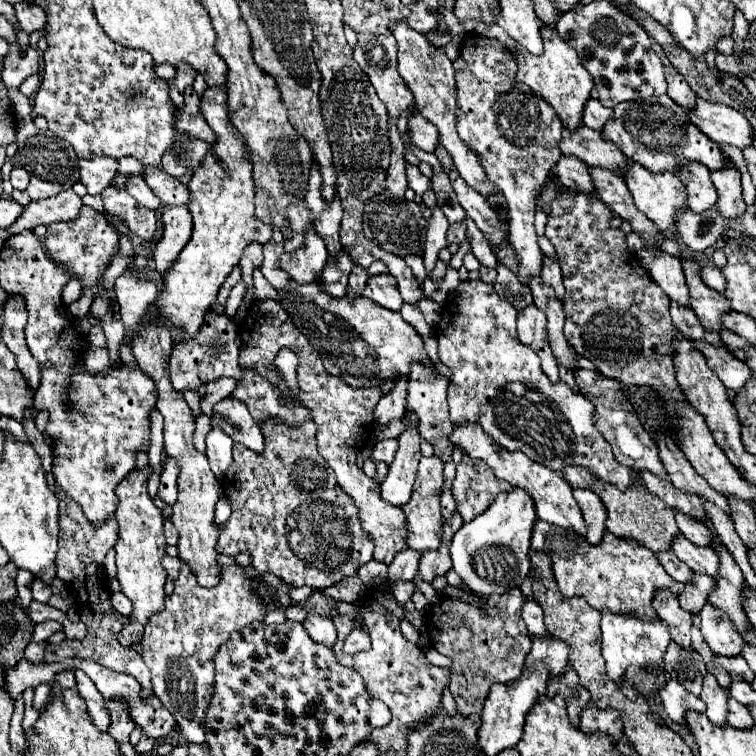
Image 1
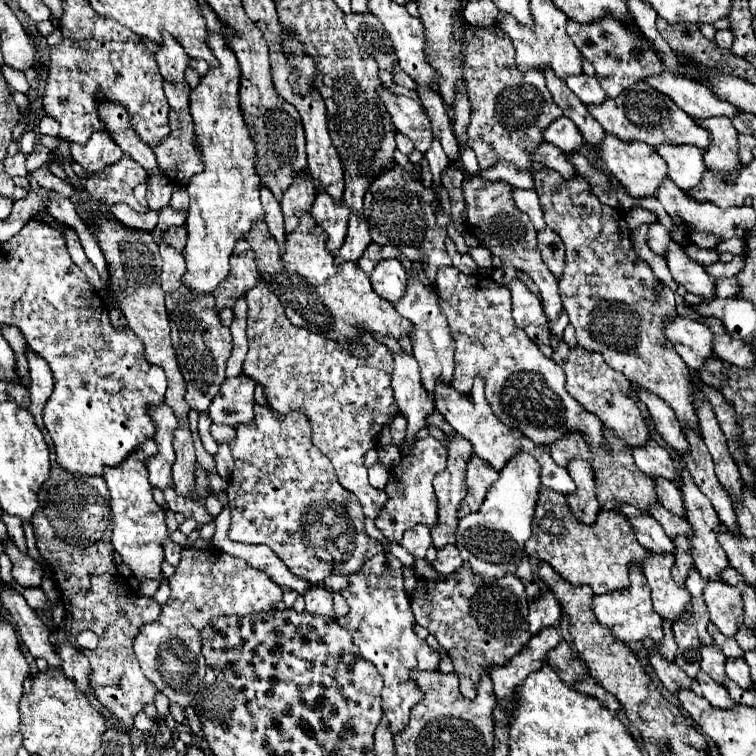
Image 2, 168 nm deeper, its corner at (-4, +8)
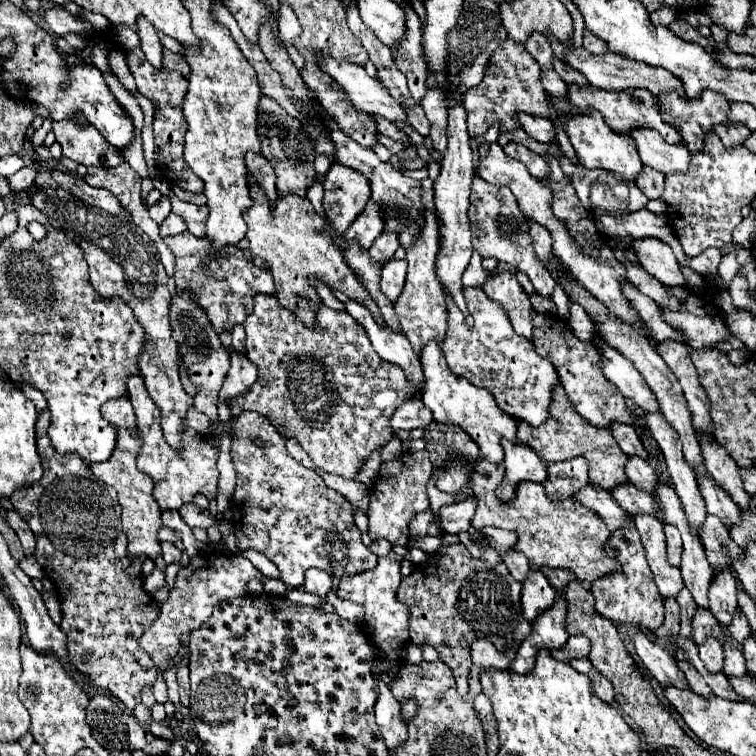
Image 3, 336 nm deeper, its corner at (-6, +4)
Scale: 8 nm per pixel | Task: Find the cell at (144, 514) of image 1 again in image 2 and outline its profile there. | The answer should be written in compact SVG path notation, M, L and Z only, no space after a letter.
M147 440L147 444L139 450L135 450L121 466L117 468L105 468L103 478L111 492L111 504L113 504L113 548L121 554L123 562L131 568L133 576L139 582L145 580L159 580L163 582L163 542L169 538L167 526L165 526L165 512L161 506L153 500L149 474L145 468L145 460L149 456L157 454L157 444Z

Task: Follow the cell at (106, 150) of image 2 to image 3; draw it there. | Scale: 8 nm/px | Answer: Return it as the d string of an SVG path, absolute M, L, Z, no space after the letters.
M61 120L53 122L53 132L57 136L57 142L61 144L63 156L75 160L77 164L113 168L123 160L121 152L115 146L107 144L107 140L103 140L93 124L79 128L75 120Z

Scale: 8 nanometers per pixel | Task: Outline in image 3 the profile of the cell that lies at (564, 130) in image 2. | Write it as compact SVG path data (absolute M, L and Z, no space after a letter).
M519 116L519 124L523 124L523 130L535 138L537 142L551 142L555 138L555 128L547 118L539 116Z

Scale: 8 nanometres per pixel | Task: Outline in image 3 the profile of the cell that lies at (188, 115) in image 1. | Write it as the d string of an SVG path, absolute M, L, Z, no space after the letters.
M131 48L127 52L127 64L131 74L137 80L137 88L139 92L149 98L155 106L155 120L153 120L153 132L155 132L155 164L157 164L157 172L171 184L177 184L185 190L191 192L201 192L203 190L203 180L199 180L195 176L195 172L191 172L191 168L187 168L187 162L183 160L183 136L187 132L187 120L183 116L181 104L187 92L187 82L189 82L189 66L185 62L185 58L181 54L173 54L171 50L163 48L163 68L165 72L159 72L159 68L153 68L151 64L147 64L147 58L143 56L141 48Z

